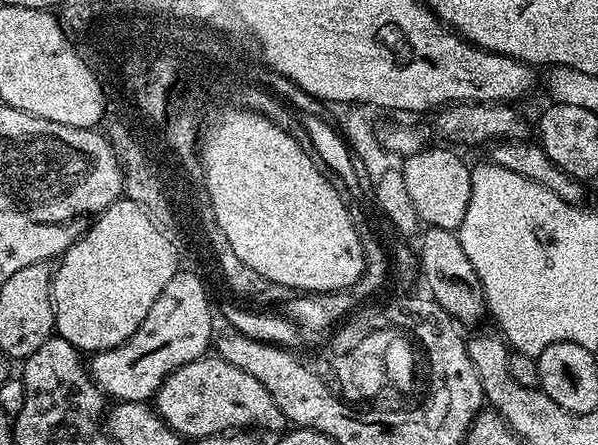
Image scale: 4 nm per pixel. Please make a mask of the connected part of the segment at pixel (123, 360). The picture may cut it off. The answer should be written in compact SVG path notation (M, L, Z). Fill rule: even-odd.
M181 269L175 274L173 281L169 281L169 285L161 289L161 297L153 301L153 309L149 309L149 314L145 321L141 321L133 337L111 351L97 351L90 356L91 379L104 396L111 398L112 395L112 400L120 403L145 403L154 400L156 391L165 381L165 377L169 377L169 373L173 373L181 365L189 365L189 361L204 358L208 354L207 346L210 343L212 346L211 299L207 296L207 287L193 272Z

